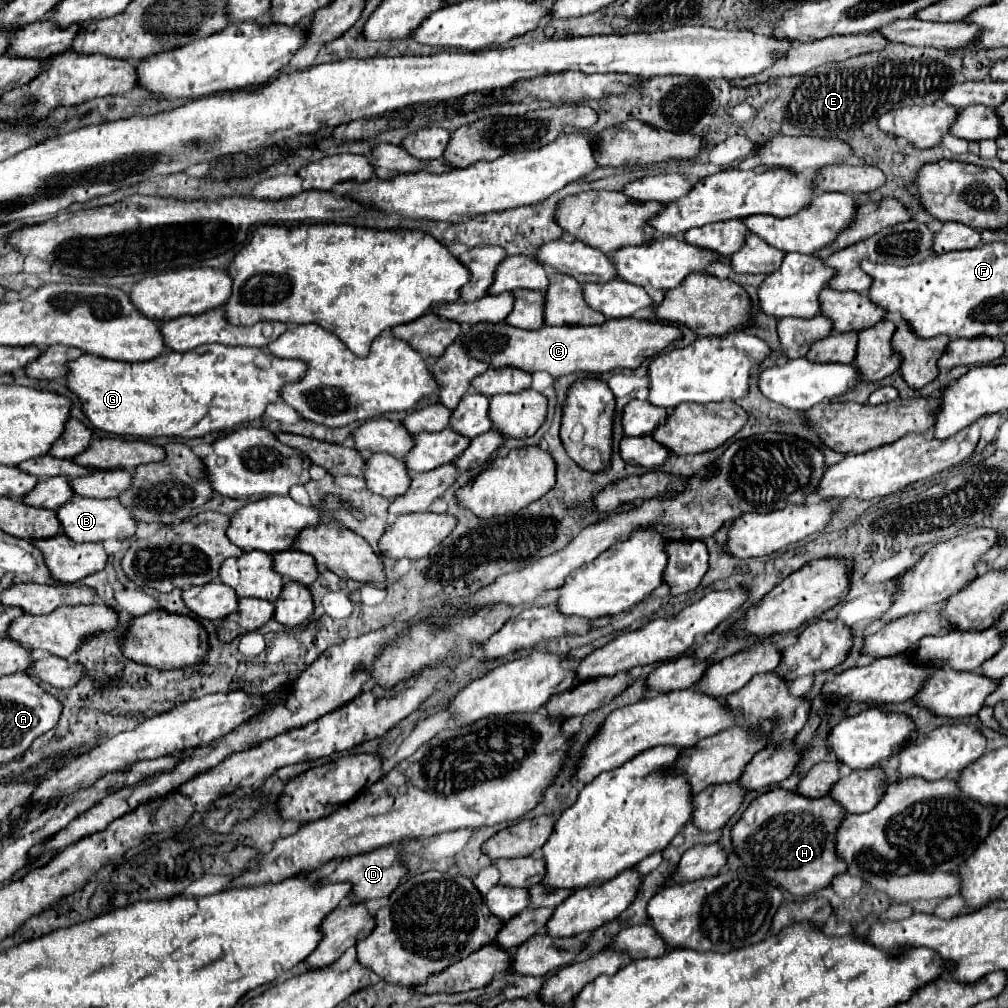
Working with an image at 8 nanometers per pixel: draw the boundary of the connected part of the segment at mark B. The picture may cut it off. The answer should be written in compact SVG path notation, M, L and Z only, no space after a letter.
M76 496L74 502L62 504L56 510L56 516L60 520L62 532L72 538L74 542L104 542L108 538L116 540L128 540L136 532L136 522L132 520L132 514L120 506L118 498L112 500L96 500L96 498L80 498Z

